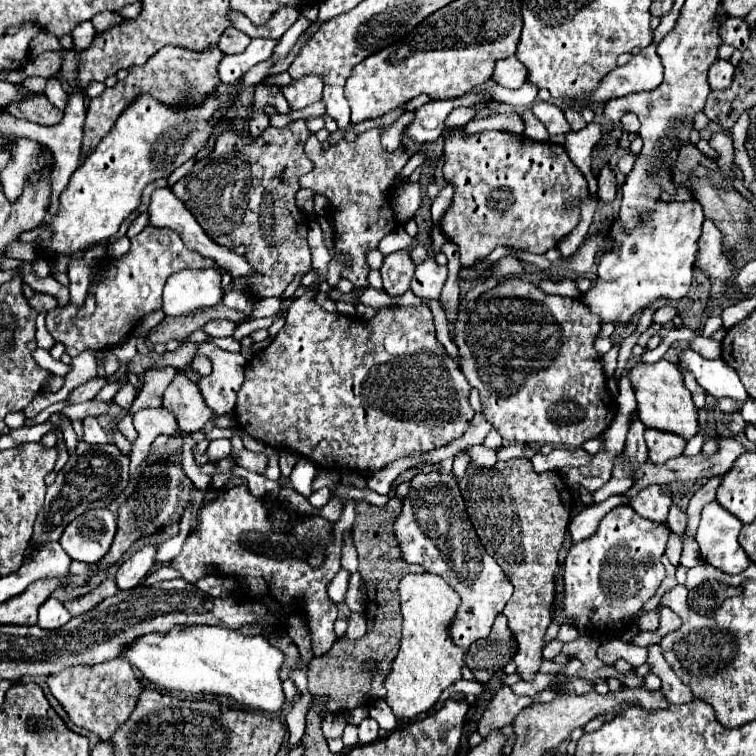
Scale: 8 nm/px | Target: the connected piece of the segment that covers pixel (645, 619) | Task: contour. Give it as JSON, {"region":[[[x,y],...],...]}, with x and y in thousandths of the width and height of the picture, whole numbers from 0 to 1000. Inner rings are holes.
{"region":[[[856,810],[851,812],[845,821],[848,835],[866,836],[872,831],[872,812],[869,810]]]}

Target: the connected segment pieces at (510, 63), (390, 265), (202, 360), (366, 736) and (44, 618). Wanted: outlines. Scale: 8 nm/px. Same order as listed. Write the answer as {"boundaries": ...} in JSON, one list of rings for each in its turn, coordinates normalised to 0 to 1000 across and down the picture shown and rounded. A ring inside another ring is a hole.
{"boundaries":[[[[663,77],[655,82],[655,93],[649,98],[649,106],[665,116],[689,116],[697,106],[697,90],[681,77]]],[[[544,328],[509,339],[504,365],[507,365],[507,384],[515,392],[530,392],[544,381],[549,349],[544,347],[541,333],[544,333]]],[[[258,471],[253,479],[253,489],[263,497],[275,497],[280,492],[279,476],[274,471]]],[[[483,950],[475,960],[475,981],[491,984],[499,976],[501,976],[501,958],[493,950]]],[[[65,791],[54,804],[52,804],[52,823],[49,828],[57,833],[75,833],[86,828],[94,820],[89,807],[75,791]]]]}

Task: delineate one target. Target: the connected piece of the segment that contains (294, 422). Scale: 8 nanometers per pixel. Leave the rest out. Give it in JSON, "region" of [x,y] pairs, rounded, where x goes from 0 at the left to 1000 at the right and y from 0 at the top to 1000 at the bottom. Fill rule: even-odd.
{"region":[[[419,294],[409,299],[407,323],[411,356],[421,365],[409,386],[385,399],[380,431],[361,447],[356,460],[335,468],[324,481],[324,505],[311,534],[316,566],[353,590],[393,598],[425,622],[475,627],[493,627],[525,606],[546,598],[567,598],[612,577],[628,548],[620,537],[623,511],[607,489],[607,481],[591,471],[575,447],[570,410],[562,402],[508,405],[485,429],[464,418],[435,415],[417,399],[419,377],[430,372],[438,343]],[[509,413],[517,415],[517,423],[507,434],[504,418]]]}

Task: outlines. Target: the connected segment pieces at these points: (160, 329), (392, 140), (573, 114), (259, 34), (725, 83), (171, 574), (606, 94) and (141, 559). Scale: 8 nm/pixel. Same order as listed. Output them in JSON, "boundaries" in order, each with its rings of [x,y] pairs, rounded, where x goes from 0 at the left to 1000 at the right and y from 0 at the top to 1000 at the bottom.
{"boundaries":[[[[290,399],[287,405],[279,405],[274,410],[255,410],[253,415],[242,415],[242,418],[231,418],[231,421],[218,421],[194,447],[194,452],[200,455],[210,455],[210,452],[224,452],[224,450],[245,450],[255,437],[269,434],[276,423],[284,421],[298,421],[298,423],[308,423],[313,429],[329,423],[329,418],[324,418],[316,410],[306,410],[300,407],[295,399]]],[[[544,148],[541,151],[533,151],[530,156],[525,156],[515,169],[507,172],[504,177],[504,190],[507,190],[507,198],[509,201],[520,201],[528,196],[528,177],[533,177],[533,167],[538,167],[538,156],[544,156]]],[[[750,143],[747,146],[747,156],[750,156],[750,161],[758,167],[758,175],[766,175],[776,161],[771,159],[771,153],[763,148],[763,146],[758,146],[758,143]]],[[[372,8],[358,24],[353,32],[348,34],[335,34],[324,21],[319,21],[316,16],[308,16],[306,19],[306,26],[308,26],[308,34],[319,42],[324,42],[327,48],[332,50],[364,50],[369,53],[388,32],[390,26],[396,24],[396,11],[390,8]]],[[[948,79],[938,93],[938,114],[940,119],[962,119],[970,108],[972,90],[962,79]]],[[[214,749],[206,757],[200,759],[198,762],[194,762],[190,766],[190,774],[201,775],[206,770],[217,769],[217,767],[226,767],[231,765],[239,765],[239,759],[237,758],[237,755],[222,749]]],[[[869,53],[851,63],[843,74],[837,74],[827,87],[819,87],[798,103],[798,114],[792,114],[792,124],[787,130],[766,130],[766,138],[776,135],[803,135],[808,130],[866,119],[877,106],[877,85],[866,71]]],[[[192,722],[187,730],[181,730],[171,743],[160,746],[152,759],[155,780],[173,780],[187,772],[187,767],[194,762],[194,757],[202,749],[208,722]]]]}

